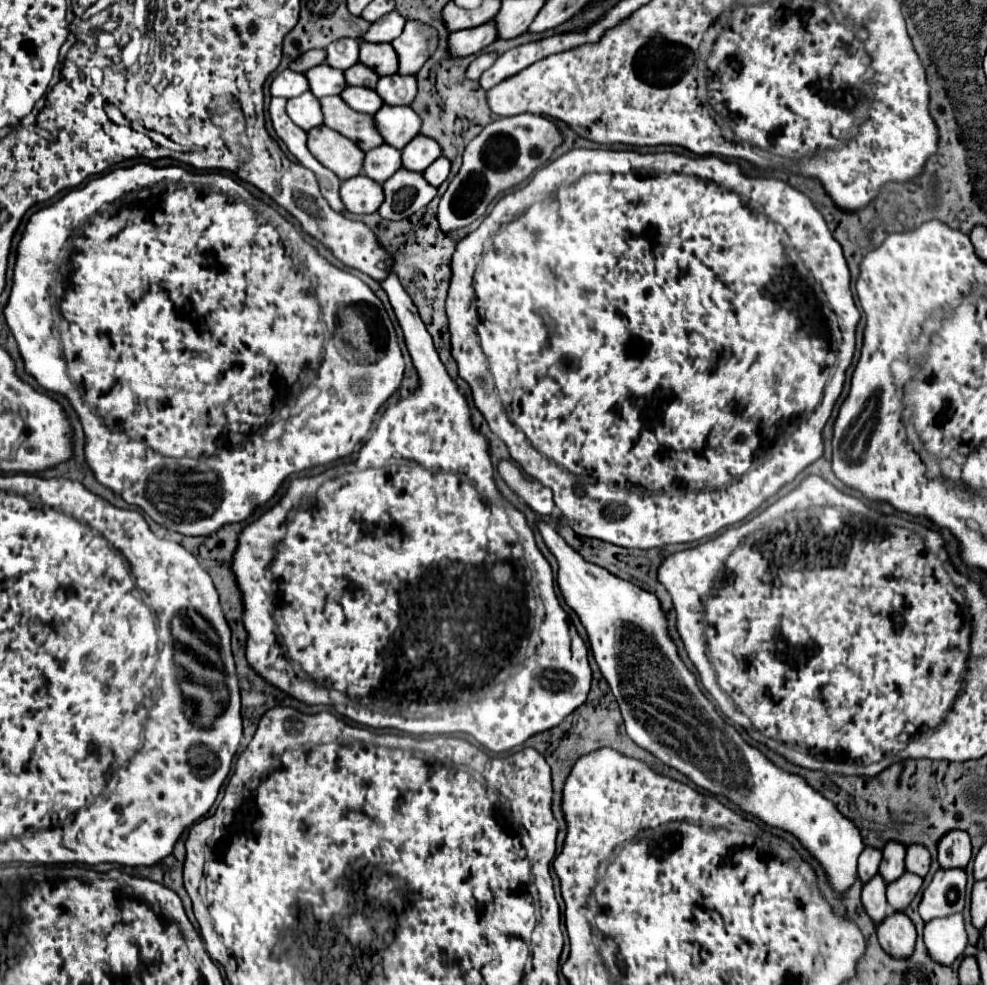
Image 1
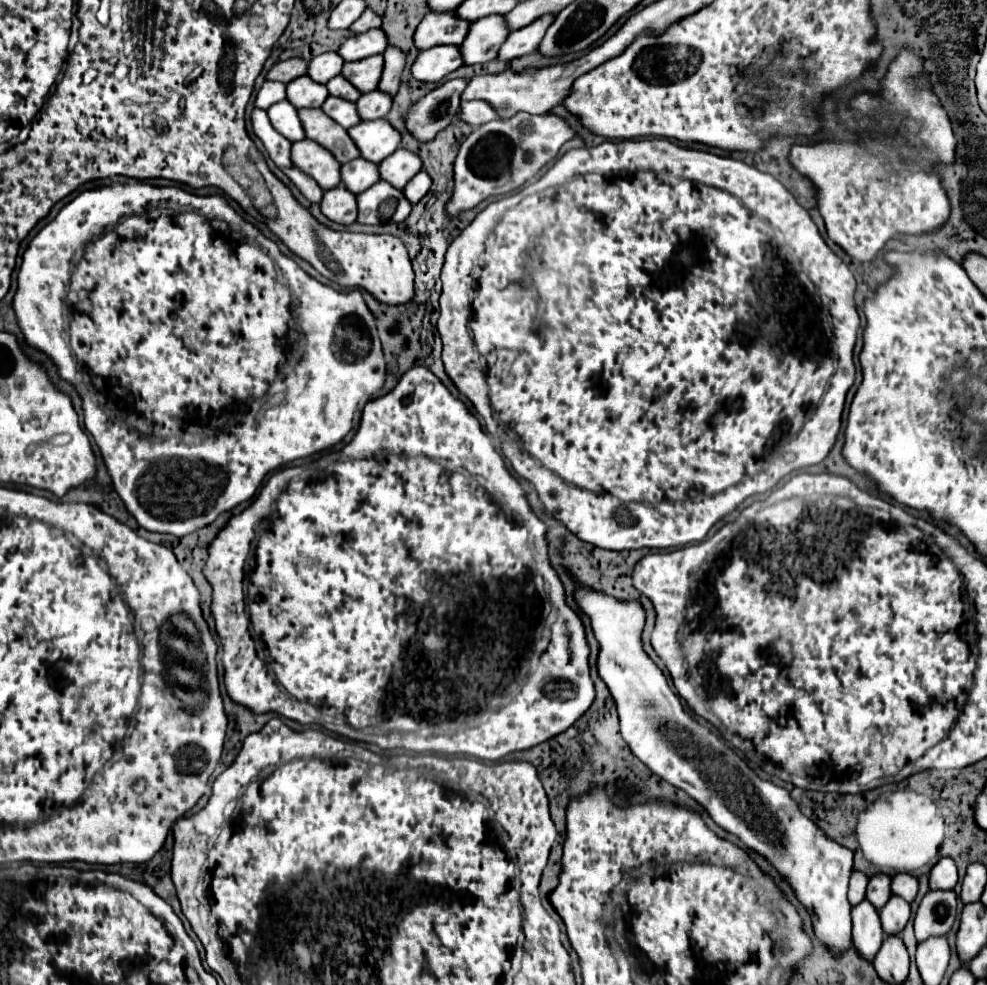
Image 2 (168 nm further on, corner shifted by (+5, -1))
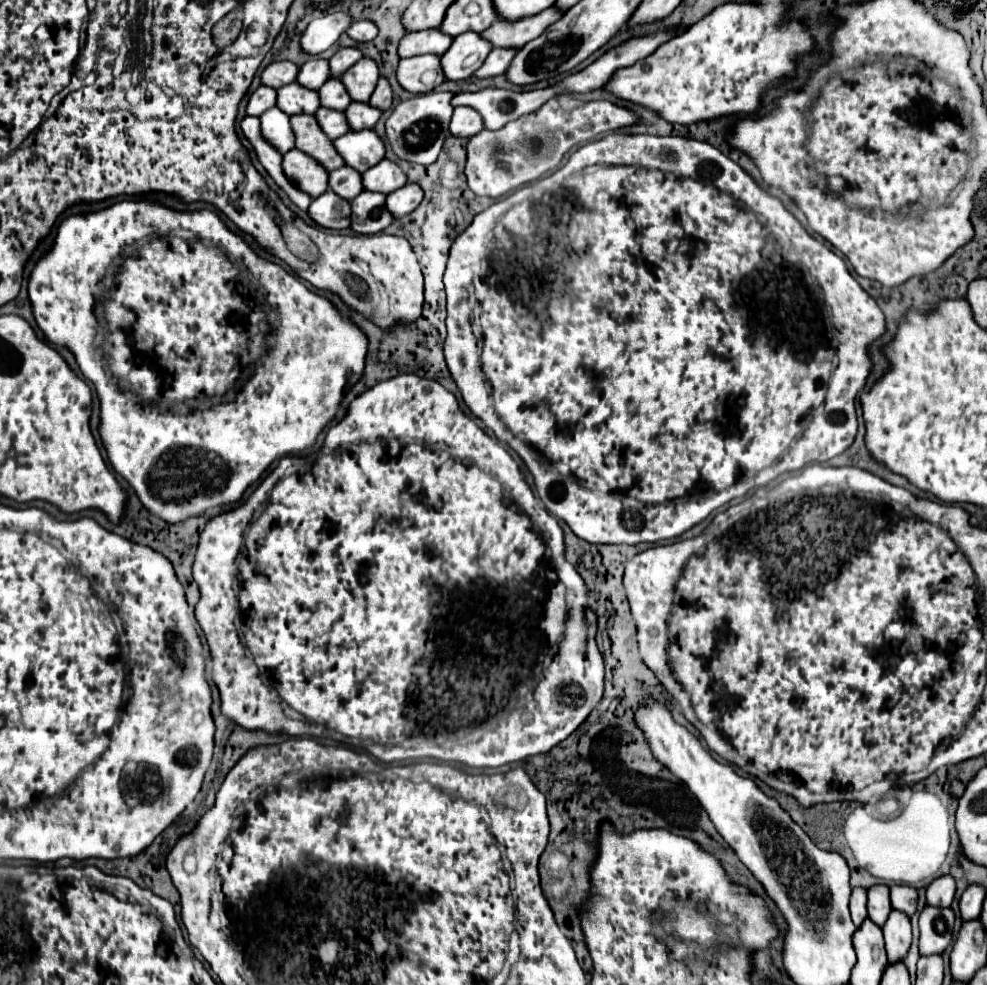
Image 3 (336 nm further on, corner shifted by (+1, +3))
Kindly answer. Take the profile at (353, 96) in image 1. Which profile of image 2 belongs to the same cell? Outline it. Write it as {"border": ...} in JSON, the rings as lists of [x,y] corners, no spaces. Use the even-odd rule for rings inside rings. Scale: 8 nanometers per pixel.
{"border":[[[330,96],[322,104],[322,110],[326,114],[330,114],[330,118],[334,118],[336,122],[340,122],[340,126],[344,126],[346,130],[352,128],[352,126],[356,126],[360,122],[356,104],[354,102],[344,102],[344,98],[338,98],[338,96]]]}

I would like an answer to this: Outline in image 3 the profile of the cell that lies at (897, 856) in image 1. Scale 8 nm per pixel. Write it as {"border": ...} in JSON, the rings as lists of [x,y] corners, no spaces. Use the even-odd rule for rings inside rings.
{"border":[[[872,886],[868,890],[868,918],[876,924],[876,926],[884,926],[884,922],[888,920],[890,914],[890,898],[888,898],[890,890],[886,886]]]}

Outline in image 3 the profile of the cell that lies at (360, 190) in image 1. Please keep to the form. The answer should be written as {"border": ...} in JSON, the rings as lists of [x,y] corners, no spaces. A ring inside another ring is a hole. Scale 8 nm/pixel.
{"border":[[[330,190],[314,198],[308,208],[310,218],[328,230],[342,230],[350,226],[350,202],[340,202]]]}

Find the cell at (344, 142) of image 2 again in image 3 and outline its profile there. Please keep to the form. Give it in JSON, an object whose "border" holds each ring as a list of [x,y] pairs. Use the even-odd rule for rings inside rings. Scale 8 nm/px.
{"border":[[[296,114],[290,118],[290,126],[296,136],[296,150],[312,156],[320,162],[328,172],[344,166],[344,160],[332,150],[332,142],[324,138],[320,126],[316,126],[316,118],[308,114]]]}

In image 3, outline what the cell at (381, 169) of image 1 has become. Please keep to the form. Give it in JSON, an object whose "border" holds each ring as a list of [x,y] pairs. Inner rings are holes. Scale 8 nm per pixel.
{"border":[[[342,166],[340,170],[334,170],[332,174],[328,174],[328,188],[340,198],[350,202],[362,192],[360,174],[356,174],[356,170],[352,170],[350,166]]]}

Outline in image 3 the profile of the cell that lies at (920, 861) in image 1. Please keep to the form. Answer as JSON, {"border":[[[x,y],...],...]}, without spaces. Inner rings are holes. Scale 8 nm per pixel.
{"border":[[[892,886],[890,888],[890,906],[892,910],[900,910],[904,912],[908,918],[912,918],[912,914],[916,912],[916,902],[918,902],[918,894],[914,888],[906,888],[906,886]]]}

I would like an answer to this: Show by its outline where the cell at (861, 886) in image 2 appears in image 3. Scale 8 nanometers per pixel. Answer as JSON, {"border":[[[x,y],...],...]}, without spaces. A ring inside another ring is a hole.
{"border":[[[854,888],[852,890],[850,914],[852,914],[852,922],[856,926],[860,926],[866,920],[866,890],[864,888]]]}

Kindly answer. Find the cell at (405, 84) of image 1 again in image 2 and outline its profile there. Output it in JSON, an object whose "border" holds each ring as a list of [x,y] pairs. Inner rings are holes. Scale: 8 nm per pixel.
{"border":[[[376,88],[368,94],[362,94],[356,102],[356,106],[360,108],[360,118],[362,120],[376,120],[376,118],[384,118],[390,108],[392,108],[392,102],[394,102],[394,96]]]}

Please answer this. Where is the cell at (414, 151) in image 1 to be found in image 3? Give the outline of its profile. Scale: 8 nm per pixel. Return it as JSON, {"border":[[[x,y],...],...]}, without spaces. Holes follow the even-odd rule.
{"border":[[[382,160],[362,174],[362,186],[370,192],[390,194],[406,184],[406,174],[390,160]]]}

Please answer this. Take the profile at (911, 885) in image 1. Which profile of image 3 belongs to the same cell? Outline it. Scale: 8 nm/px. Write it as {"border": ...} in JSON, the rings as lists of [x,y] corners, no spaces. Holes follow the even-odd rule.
{"border":[[[890,912],[888,922],[884,924],[882,932],[884,932],[884,942],[886,942],[888,964],[902,962],[912,944],[910,920],[904,918],[904,914],[900,914],[900,912]]]}

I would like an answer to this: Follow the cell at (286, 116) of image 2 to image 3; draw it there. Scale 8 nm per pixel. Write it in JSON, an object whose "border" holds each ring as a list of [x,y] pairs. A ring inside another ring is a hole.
{"border":[[[266,110],[260,116],[260,132],[262,138],[272,144],[280,154],[286,154],[288,150],[294,148],[294,138],[292,138],[292,128],[288,126],[290,118],[284,116],[282,110]]]}

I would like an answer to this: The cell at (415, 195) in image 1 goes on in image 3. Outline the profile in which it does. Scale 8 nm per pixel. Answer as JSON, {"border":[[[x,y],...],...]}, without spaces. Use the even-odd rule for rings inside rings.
{"border":[[[368,190],[358,194],[350,202],[350,228],[358,234],[380,234],[386,226],[390,226],[392,218],[384,210],[384,198],[384,194],[368,194]]]}

